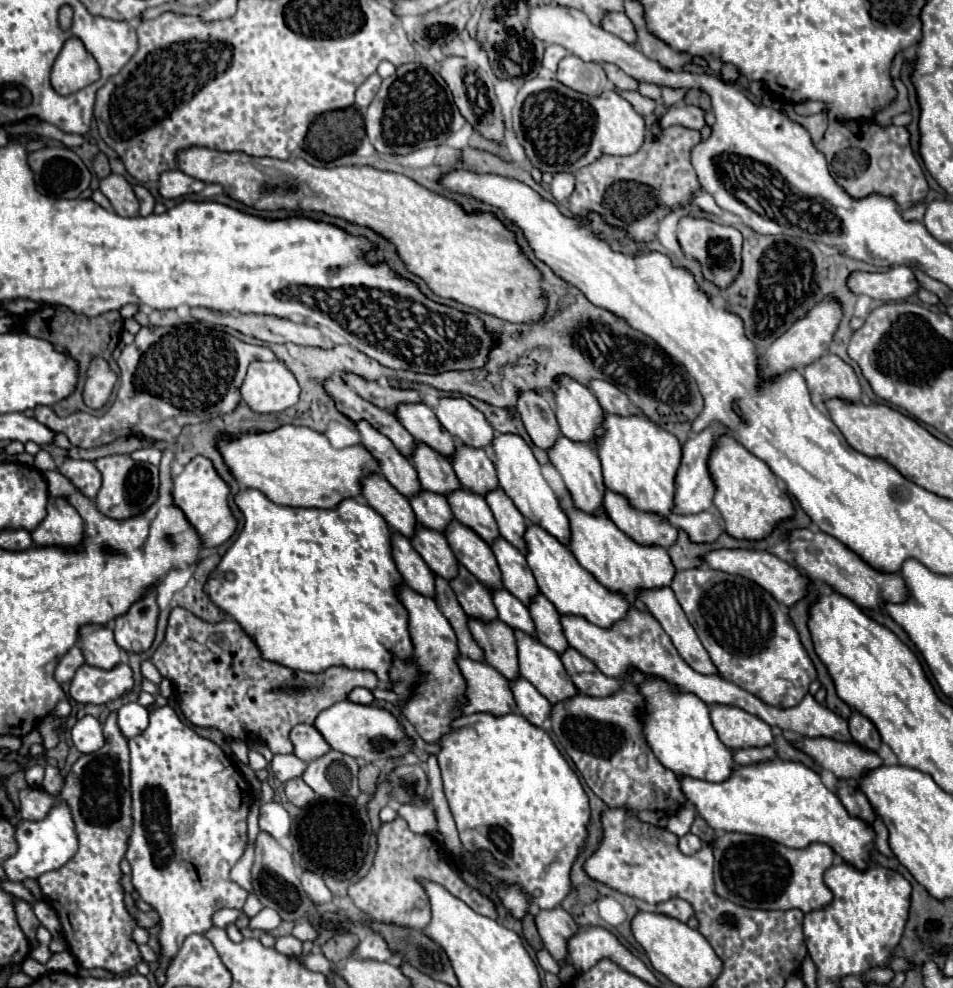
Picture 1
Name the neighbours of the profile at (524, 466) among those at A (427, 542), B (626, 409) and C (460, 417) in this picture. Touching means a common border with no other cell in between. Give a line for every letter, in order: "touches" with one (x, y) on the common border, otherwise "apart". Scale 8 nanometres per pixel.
A: apart
B: apart
C: touches (491, 442)

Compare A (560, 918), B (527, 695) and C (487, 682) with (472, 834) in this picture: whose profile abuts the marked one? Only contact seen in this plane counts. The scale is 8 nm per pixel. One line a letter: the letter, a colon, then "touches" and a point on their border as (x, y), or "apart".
A: touches (547, 908)
B: touches (527, 720)
C: touches (489, 713)

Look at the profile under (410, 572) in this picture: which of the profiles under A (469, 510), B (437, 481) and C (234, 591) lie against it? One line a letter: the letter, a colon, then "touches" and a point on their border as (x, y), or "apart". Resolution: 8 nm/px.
A: apart
B: apart
C: touches (394, 561)

